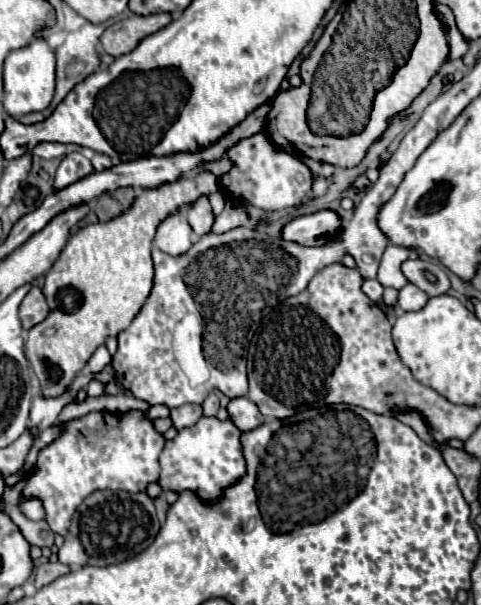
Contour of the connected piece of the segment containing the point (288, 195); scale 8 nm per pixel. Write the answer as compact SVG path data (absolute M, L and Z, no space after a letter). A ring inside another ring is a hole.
M257 133L253 137L247 137L245 141L239 141L233 149L229 149L229 159L235 163L235 167L219 181L229 199L233 199L235 203L253 205L265 211L279 211L295 207L307 199L311 181L309 167L299 157L281 153L281 149L273 149L265 133Z

